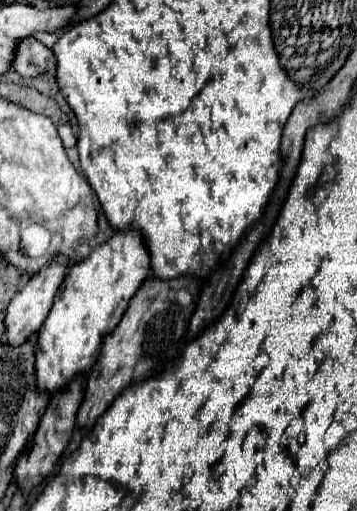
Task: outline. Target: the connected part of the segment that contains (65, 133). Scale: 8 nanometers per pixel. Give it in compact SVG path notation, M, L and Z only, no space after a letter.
M58 125L58 133L60 133L60 139L62 139L66 149L74 149L76 147L76 135L74 135L70 125Z

